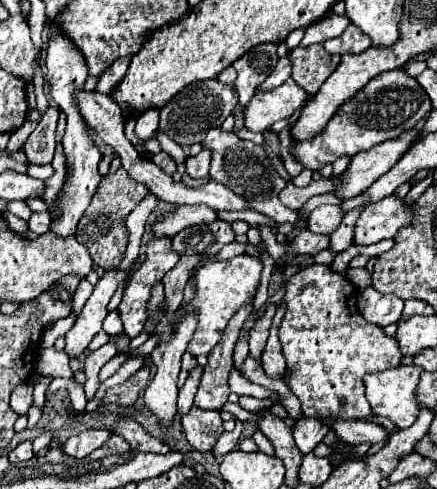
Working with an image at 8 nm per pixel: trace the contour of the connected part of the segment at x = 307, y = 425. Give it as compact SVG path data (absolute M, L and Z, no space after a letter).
M301 418L298 421L293 427L293 436L294 440L299 440L300 452L306 455L323 440L330 427L315 418Z

